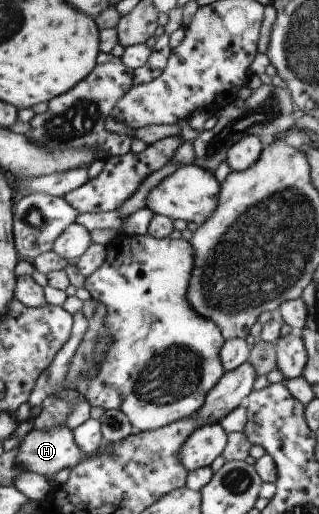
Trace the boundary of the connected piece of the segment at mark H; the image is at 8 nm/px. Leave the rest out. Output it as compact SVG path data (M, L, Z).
M58 424L50 429L34 429L23 438L17 463L26 472L56 475L64 467L72 469L91 455L80 449L73 430L64 424Z

